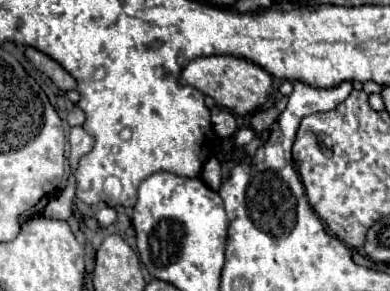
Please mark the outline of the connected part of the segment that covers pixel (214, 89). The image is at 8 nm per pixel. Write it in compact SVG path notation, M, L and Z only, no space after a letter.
M211 55L211 57L197 57L189 61L179 75L179 85L191 85L199 89L203 95L213 97L217 105L227 107L235 115L255 113L267 101L273 89L271 75L265 69L235 55Z

